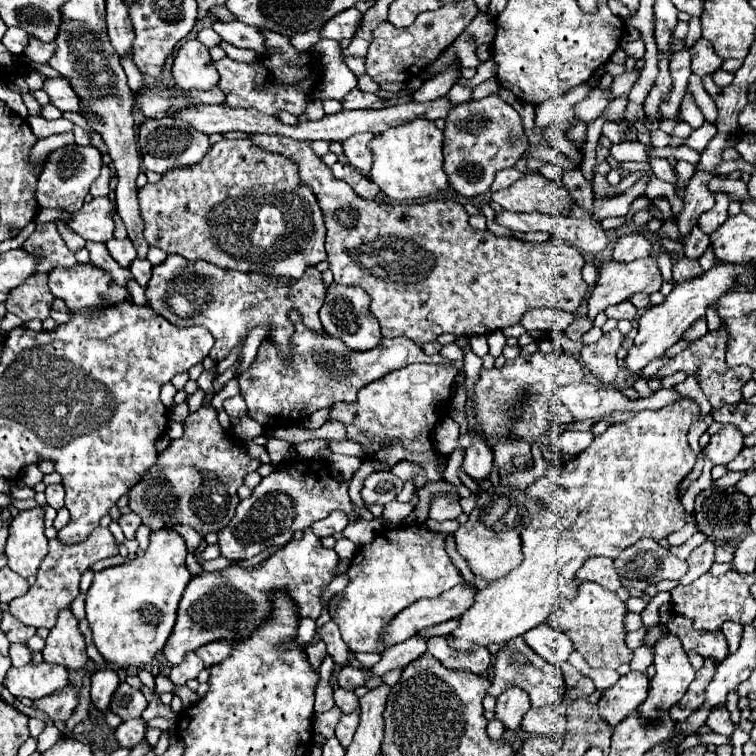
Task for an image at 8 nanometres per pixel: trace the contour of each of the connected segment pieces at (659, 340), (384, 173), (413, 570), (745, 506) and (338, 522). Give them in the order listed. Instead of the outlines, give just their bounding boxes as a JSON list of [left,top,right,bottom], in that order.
[[625,264,743,374],[369,120,449,202],[333,526,463,654],[693,486,749,532],[311,512,347,538]]

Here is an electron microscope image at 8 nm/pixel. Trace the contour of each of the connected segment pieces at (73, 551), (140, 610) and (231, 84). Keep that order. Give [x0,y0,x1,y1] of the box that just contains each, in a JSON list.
[[9,528,117,630],[85,530,191,668],[215,30,319,116]]

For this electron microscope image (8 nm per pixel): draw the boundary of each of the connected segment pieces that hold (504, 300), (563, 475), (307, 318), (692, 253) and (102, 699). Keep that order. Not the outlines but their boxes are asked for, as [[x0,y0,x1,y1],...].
[[251,134,589,348],[451,398,703,650],[145,254,329,366],[683,226,709,258],[91,668,119,712]]

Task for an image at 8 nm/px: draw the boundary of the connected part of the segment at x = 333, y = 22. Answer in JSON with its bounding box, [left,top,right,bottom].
[321,8,361,40]

